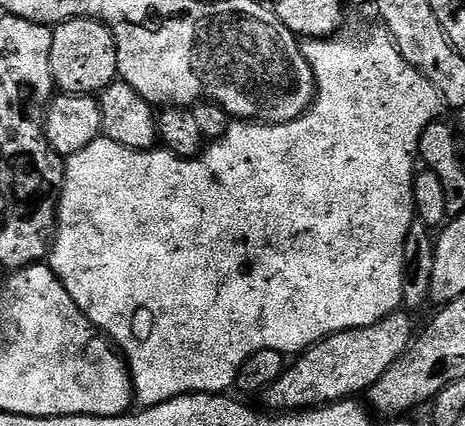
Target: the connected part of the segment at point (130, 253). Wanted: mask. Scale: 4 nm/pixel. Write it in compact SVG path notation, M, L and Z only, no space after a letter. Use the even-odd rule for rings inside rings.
M350 23L329 38L309 39L303 44L304 56L316 78L316 94L311 107L294 121L229 122L222 138L209 142L195 159L181 159L163 149L135 151L103 137L86 145L86 149L67 156L64 184L56 208L56 233L46 263L58 281L62 281L74 305L82 309L84 316L99 327L128 360L134 399L141 408L153 407L183 395L231 392L236 386L238 369L262 349L274 349L286 357L296 357L327 335L355 327L369 327L401 310L404 302L404 246L414 222L412 181L418 171L420 138L425 138L428 126L441 118L442 100L434 85L430 85L430 81L426 81L426 77L402 57L396 42L383 26Z

